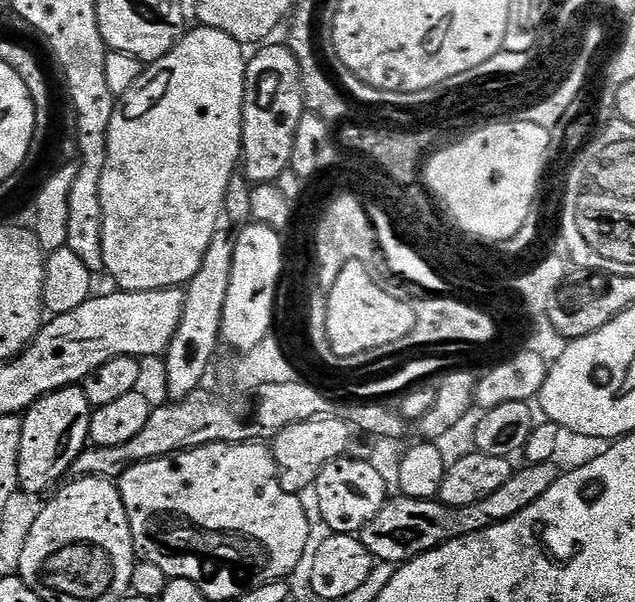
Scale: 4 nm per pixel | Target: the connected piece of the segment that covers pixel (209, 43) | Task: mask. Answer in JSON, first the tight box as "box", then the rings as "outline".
{"box":[100,27,245,293],"outline":[[[203,27],[195,28],[189,28],[181,41],[166,56],[151,62],[145,68],[138,83],[134,83],[134,87],[126,91],[126,95],[117,104],[114,115],[110,119],[106,167],[102,171],[102,183],[100,184],[102,219],[104,220],[102,223],[102,255],[107,276],[112,276],[120,284],[117,286],[125,293],[187,286],[188,280],[202,267],[202,255],[206,255],[206,247],[210,247],[210,243],[218,236],[219,229],[216,228],[220,225],[220,217],[222,221],[226,191],[230,187],[230,179],[238,172],[238,166],[242,161],[240,144],[244,122],[245,46],[222,31]]]}

